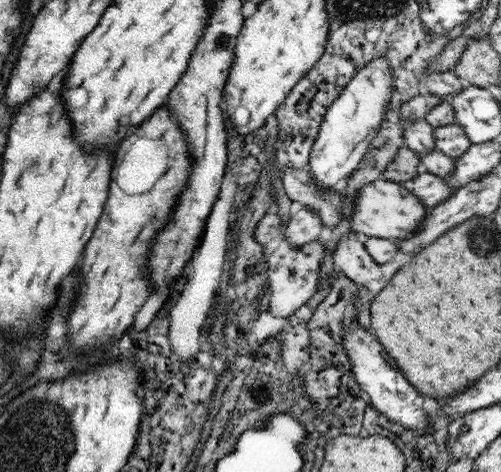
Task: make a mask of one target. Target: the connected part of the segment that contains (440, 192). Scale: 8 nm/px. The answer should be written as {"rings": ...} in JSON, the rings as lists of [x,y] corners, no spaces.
{"rings":[[[427,172],[417,175],[412,180],[409,190],[429,208],[447,200],[453,193],[444,178]]]}

